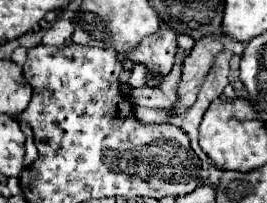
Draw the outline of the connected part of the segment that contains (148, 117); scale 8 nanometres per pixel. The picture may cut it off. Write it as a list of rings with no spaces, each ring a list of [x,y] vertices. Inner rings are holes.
[[[135,108],[133,110],[137,116],[137,120],[141,120],[143,124],[153,124],[157,120],[163,120],[163,122],[173,122],[175,116],[169,116],[167,110],[153,110],[153,108]]]

